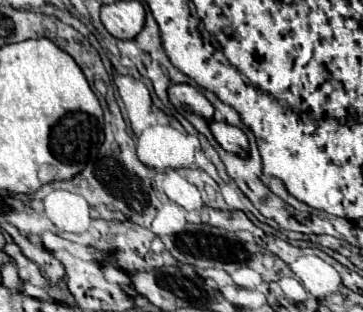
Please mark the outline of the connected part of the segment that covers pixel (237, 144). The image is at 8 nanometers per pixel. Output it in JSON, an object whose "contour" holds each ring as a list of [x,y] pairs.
{"contour":[[[210,121],[210,129],[222,149],[236,153],[238,157],[248,157],[248,139],[238,127],[232,127],[224,121]]]}

